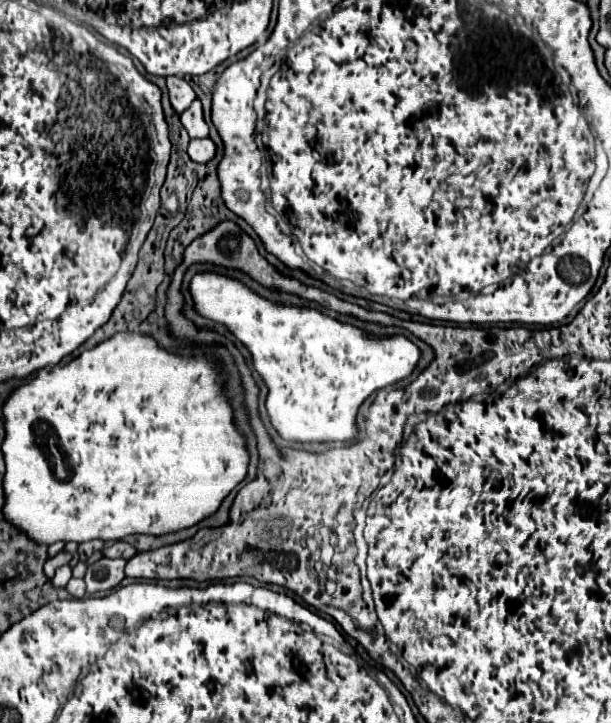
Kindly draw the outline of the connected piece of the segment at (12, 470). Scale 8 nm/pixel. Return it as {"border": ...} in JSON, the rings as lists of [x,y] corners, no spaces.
{"border":[[[138,331],[116,333],[114,337],[102,341],[94,349],[82,351],[76,359],[66,365],[54,365],[40,371],[30,383],[18,387],[4,405],[6,413],[6,437],[4,437],[4,457],[6,457],[6,517],[10,517],[12,525],[18,525],[24,533],[30,533],[34,541],[52,545],[54,541],[118,541],[132,533],[150,533],[162,535],[170,531],[178,531],[184,527],[192,527],[204,517],[212,515],[222,499],[246,477],[248,469],[248,451],[242,435],[232,425],[232,407],[228,405],[222,391],[222,377],[214,371],[214,357],[196,357],[182,359],[162,351],[150,335],[142,335]]]}

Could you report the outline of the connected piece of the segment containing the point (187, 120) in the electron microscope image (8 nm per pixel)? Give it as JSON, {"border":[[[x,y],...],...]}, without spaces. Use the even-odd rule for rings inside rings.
{"border":[[[200,99],[192,101],[192,105],[180,115],[180,121],[182,121],[182,125],[186,127],[186,131],[188,131],[188,135],[192,139],[196,139],[196,137],[208,137],[208,125],[204,121]]]}

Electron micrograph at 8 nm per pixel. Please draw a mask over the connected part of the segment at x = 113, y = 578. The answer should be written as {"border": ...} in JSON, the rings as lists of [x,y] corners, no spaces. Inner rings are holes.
{"border":[[[102,557],[100,561],[88,565],[88,571],[86,571],[86,577],[84,577],[88,593],[114,589],[124,579],[126,563],[128,563],[128,559],[124,559],[124,557],[120,557],[120,559]]]}

